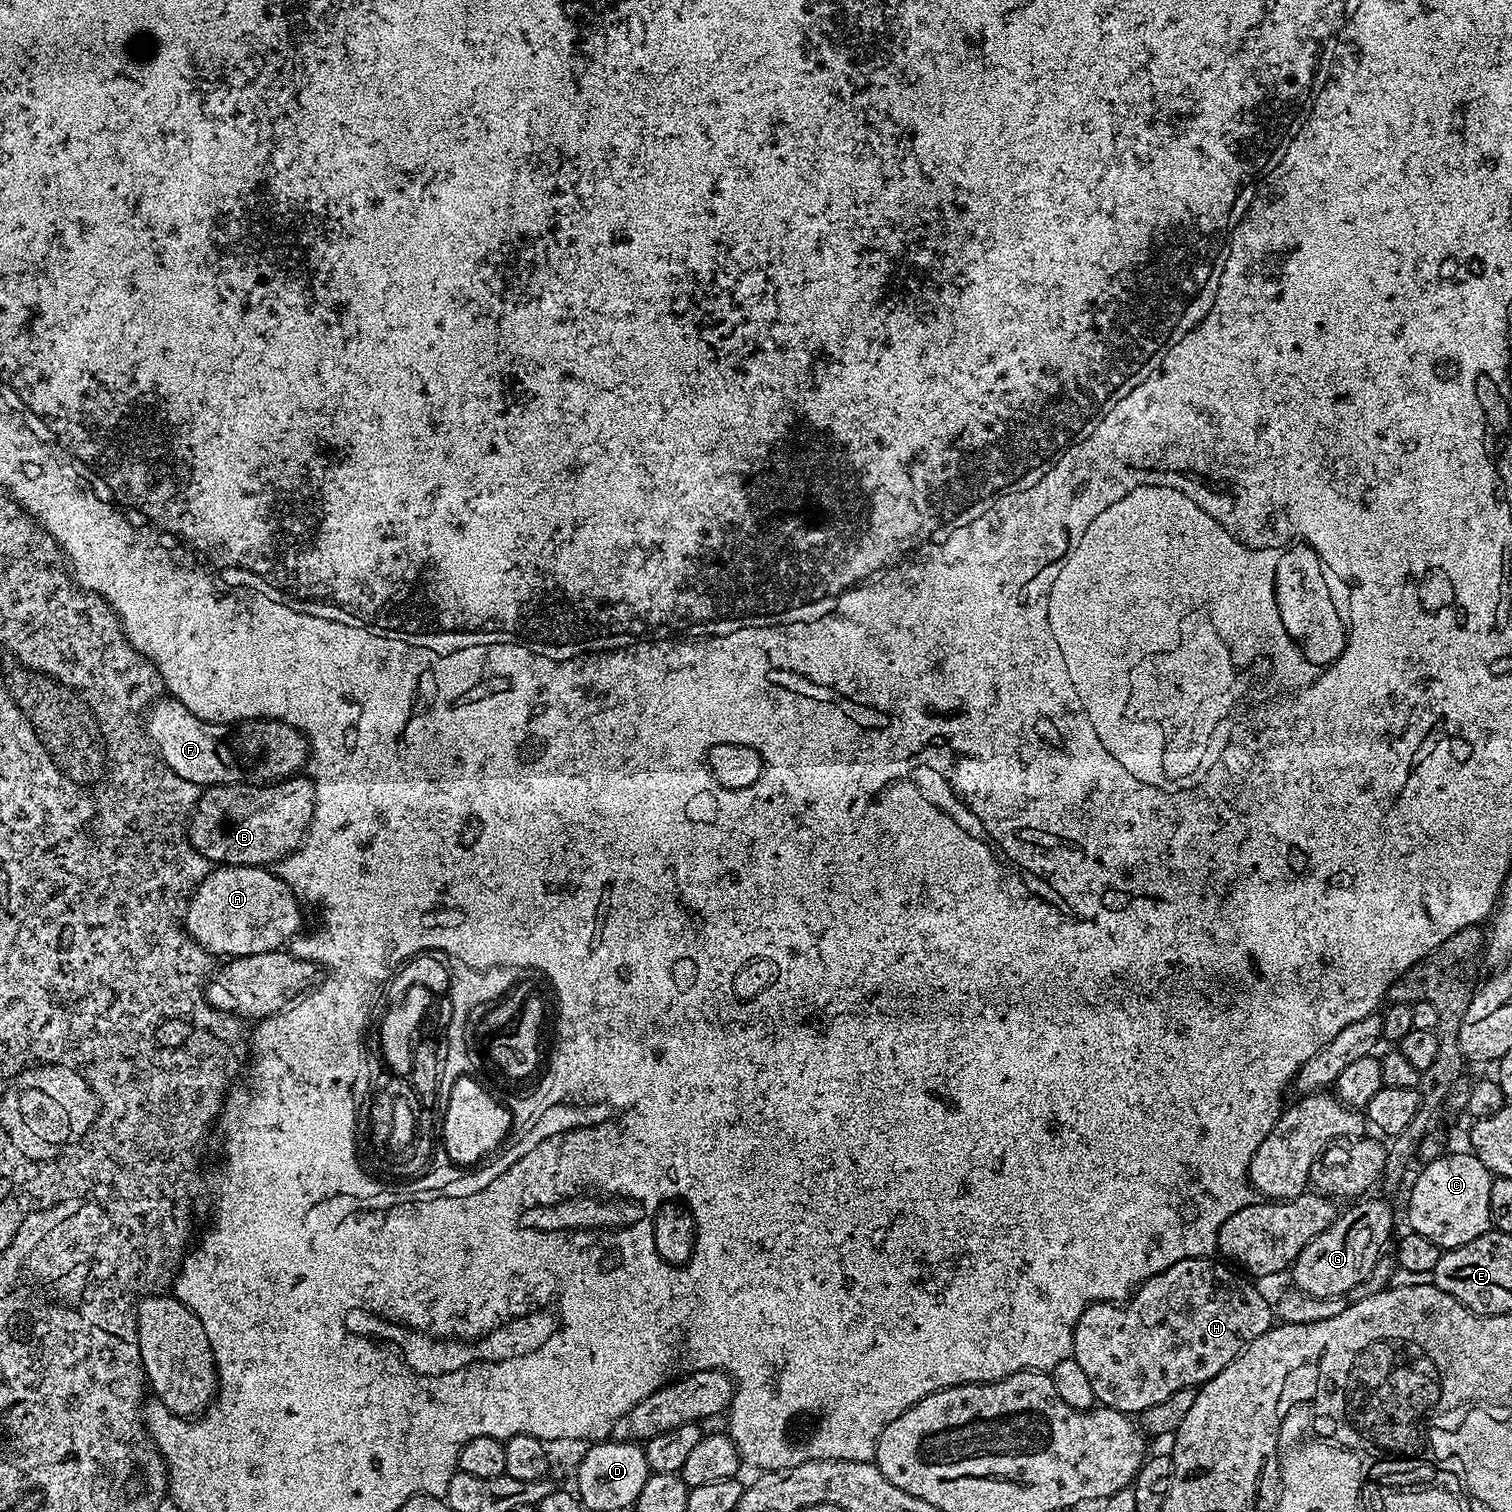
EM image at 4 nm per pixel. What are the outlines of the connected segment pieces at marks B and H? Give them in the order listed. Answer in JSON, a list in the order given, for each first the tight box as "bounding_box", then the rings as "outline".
[{"bounding_box":[186,774,316,866],"outline":[[[296,774],[279,782],[214,784],[199,793],[186,825],[197,857],[216,866],[254,864],[272,866],[300,847],[314,814],[316,787],[307,775]]]},{"bounding_box":[1070,1258,1273,1414],"outline":[[[1212,1258],[1174,1262],[1174,1266],[1140,1285],[1127,1300],[1091,1304],[1078,1318],[1070,1352],[1082,1366],[1103,1407],[1125,1414],[1143,1414],[1150,1406],[1166,1402],[1170,1394],[1178,1394],[1178,1390],[1199,1389],[1254,1338],[1273,1327],[1273,1305],[1251,1284],[1253,1281],[1243,1275],[1235,1276],[1227,1263],[1215,1264],[1208,1259]]]}]

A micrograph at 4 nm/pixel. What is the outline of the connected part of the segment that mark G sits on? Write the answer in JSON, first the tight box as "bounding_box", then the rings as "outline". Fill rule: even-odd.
{"bounding_box":[1290,1199,1392,1300],"outline":[[[1368,1199],[1353,1203],[1353,1208],[1345,1212],[1343,1209],[1333,1224],[1298,1254],[1290,1267],[1292,1280],[1296,1283],[1293,1284],[1295,1291],[1323,1300],[1332,1296],[1347,1297],[1351,1288],[1352,1291],[1359,1289],[1364,1279],[1372,1273],[1392,1232],[1392,1208],[1384,1200]]]}

